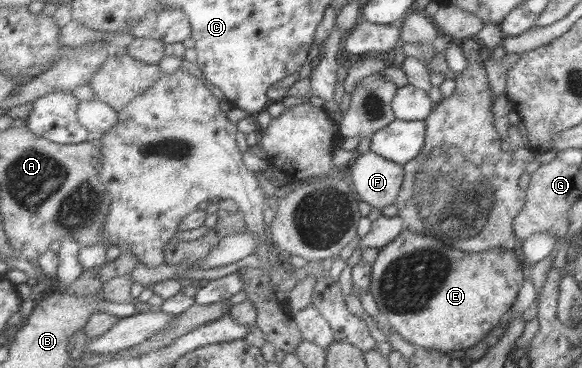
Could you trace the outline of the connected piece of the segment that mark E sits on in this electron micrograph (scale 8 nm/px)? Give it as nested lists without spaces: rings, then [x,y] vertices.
[[[406,228],[396,239],[380,249],[372,266],[370,292],[381,316],[391,329],[403,339],[426,350],[449,352],[471,347],[498,326],[505,312],[510,312],[518,299],[518,292],[527,277],[527,269],[517,249],[491,249],[470,253],[449,248],[433,237],[414,233]]]

